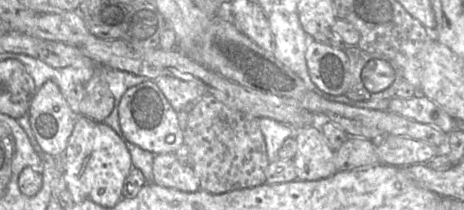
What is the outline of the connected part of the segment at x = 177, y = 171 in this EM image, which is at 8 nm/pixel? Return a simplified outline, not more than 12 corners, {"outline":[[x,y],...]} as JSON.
{"outline":[[174,153],[154,156],[152,182],[181,192],[200,189],[193,168]]}

